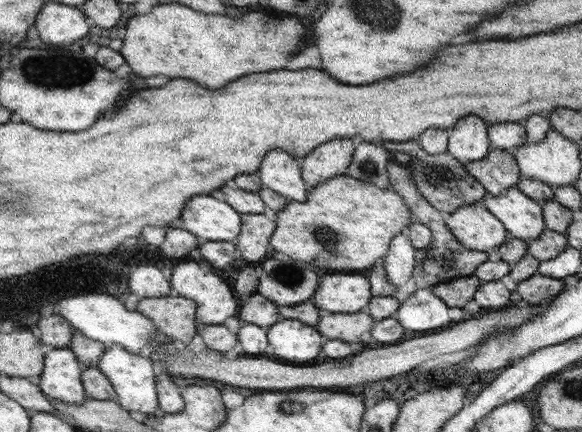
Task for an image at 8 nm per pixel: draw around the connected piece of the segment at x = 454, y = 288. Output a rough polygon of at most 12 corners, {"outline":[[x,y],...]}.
{"outline":[[475,275],[436,284],[432,291],[449,308],[473,300],[480,285]]}

